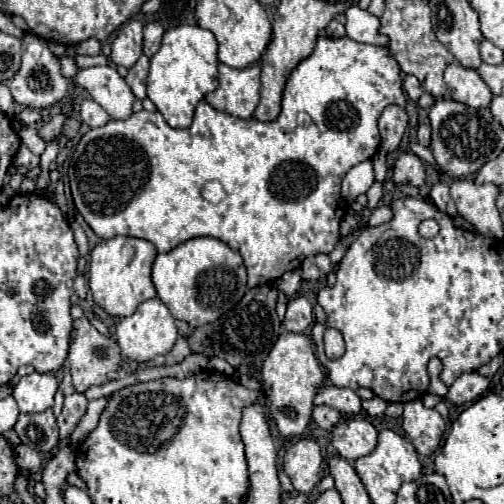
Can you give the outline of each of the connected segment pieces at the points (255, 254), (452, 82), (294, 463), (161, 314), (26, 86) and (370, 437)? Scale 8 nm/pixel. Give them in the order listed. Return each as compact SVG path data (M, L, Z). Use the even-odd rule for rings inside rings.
M321 36L315 44L315 50L309 58L305 58L303 62L299 62L299 66L291 72L285 90L283 90L283 104L281 104L281 114L275 122L259 122L255 118L249 120L241 120L235 118L227 112L215 110L213 106L209 106L205 100L201 100L195 108L195 116L193 116L193 124L187 130L171 130L169 124L163 120L163 116L159 112L147 112L141 110L137 114L133 114L127 120L109 120L105 126L101 128L91 128L75 146L75 152L71 156L71 164L67 170L69 176L69 184L71 184L71 196L75 202L75 208L79 210L79 214L85 218L85 222L91 226L91 230L101 238L101 240L109 240L113 236L133 236L133 238L143 238L155 244L157 252L169 252L175 246L179 246L181 242L187 242L191 238L197 236L211 236L211 238L219 238L223 240L231 250L237 250L243 256L247 274L249 274L249 288L267 284L279 276L283 276L287 270L297 270L307 256L313 254L329 254L335 246L335 242L339 240L339 222L347 210L343 198L341 198L341 180L347 174L349 168L353 168L359 162L371 160L373 154L377 152L379 144L381 144L381 136L377 130L377 120L381 116L381 112L391 106L397 104L401 108L407 106L407 98L403 96L403 88L401 88L401 76L399 76L399 64L395 62L393 56L389 56L389 52L381 46L373 46L373 44L361 44L355 42L347 36L343 38L329 38L329 36ZM217 180L223 186L225 196L219 202L209 202L203 196L203 188L207 182Z
M453 62L447 66L445 84L453 100L463 102L471 108L487 108L493 96L489 86L477 74L477 70L469 70L459 62Z
M299 440L293 444L283 458L283 470L291 478L293 486L301 494L309 494L321 480L321 448L315 440Z
M153 298L153 300L145 300L133 316L123 318L117 324L115 336L117 336L117 344L121 348L121 354L125 358L133 358L133 360L139 360L139 362L149 362L155 356L167 354L173 348L173 344L177 340L177 326L175 326L175 320L173 320L169 308L161 300Z
M31 32L23 36L23 62L19 72L13 76L9 88L13 94L13 100L27 108L47 108L59 102L67 94L67 78L61 74L57 56L47 48L47 42Z
M355 416L355 418L343 418L333 428L331 442L343 458L353 462L375 450L377 436L379 432L375 430L375 426L369 420L365 420L363 416Z

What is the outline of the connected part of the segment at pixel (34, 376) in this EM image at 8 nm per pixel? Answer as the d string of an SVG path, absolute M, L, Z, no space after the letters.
M31 372L23 376L19 384L13 388L13 398L19 404L21 412L43 412L53 406L53 396L59 388L59 382L53 374Z

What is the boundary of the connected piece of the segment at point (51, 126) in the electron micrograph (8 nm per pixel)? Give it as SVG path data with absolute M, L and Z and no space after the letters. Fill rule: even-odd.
M57 114L57 116L53 116L49 122L43 124L43 128L39 130L39 134L41 134L45 140L57 138L57 136L61 134L61 128L63 128L65 118L67 118L67 114Z

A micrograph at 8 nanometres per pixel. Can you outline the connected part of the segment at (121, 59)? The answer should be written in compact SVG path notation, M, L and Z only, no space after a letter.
M131 20L119 30L117 38L113 40L111 60L117 66L131 68L143 54L141 48L143 48L143 24L139 20Z

